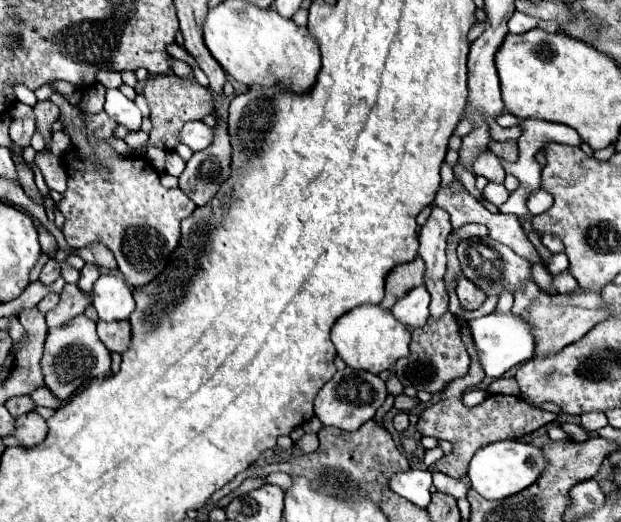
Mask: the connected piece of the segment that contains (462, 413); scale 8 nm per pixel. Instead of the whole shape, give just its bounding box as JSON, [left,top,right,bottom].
[416,324,556,478]

